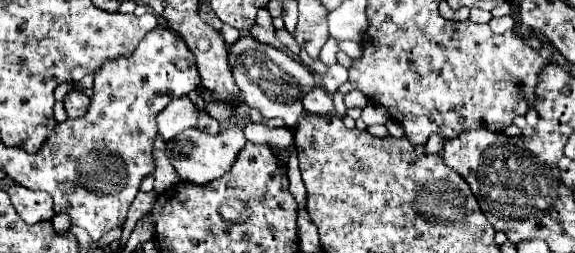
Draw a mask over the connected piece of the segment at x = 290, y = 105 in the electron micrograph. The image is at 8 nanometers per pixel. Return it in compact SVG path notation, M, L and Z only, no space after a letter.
M240 35L240 39L228 51L228 63L232 67L236 85L238 85L238 101L248 105L250 109L258 109L262 117L280 117L286 127L296 127L304 117L302 99L304 95L316 87L314 75L308 67L292 59L290 55L268 47L254 39L252 35Z

